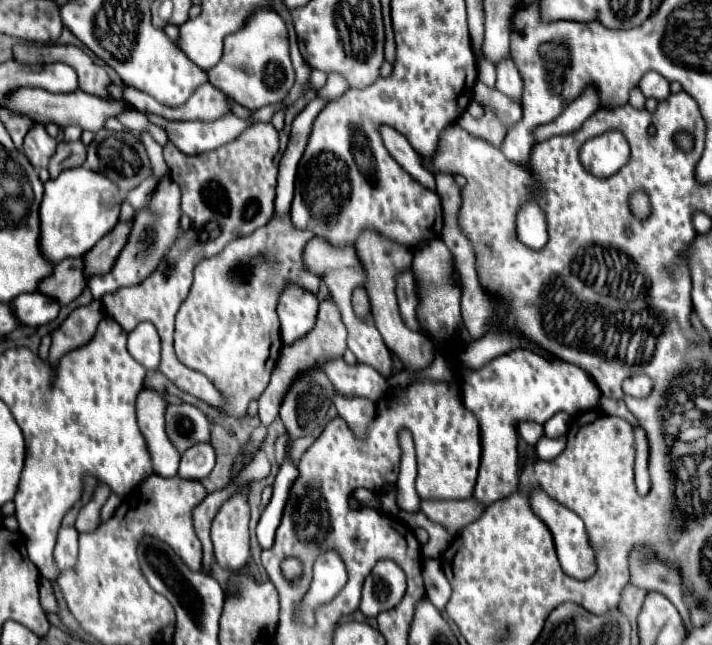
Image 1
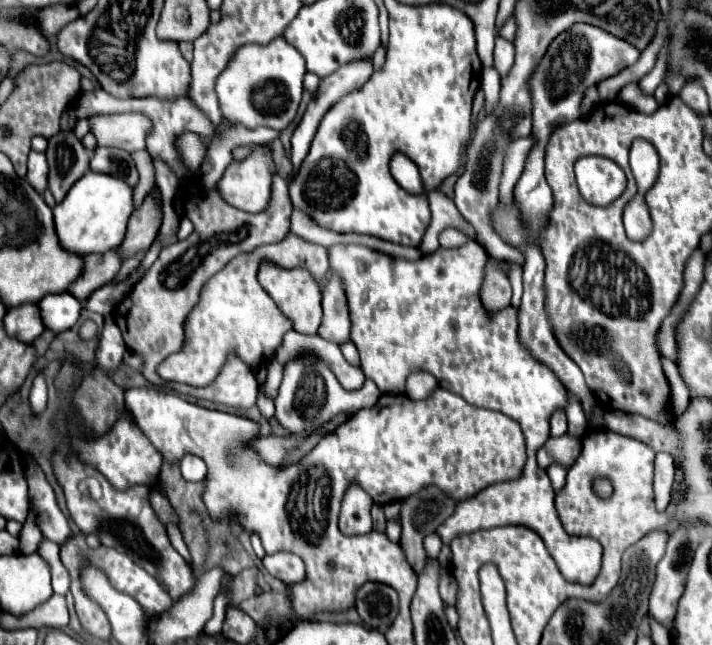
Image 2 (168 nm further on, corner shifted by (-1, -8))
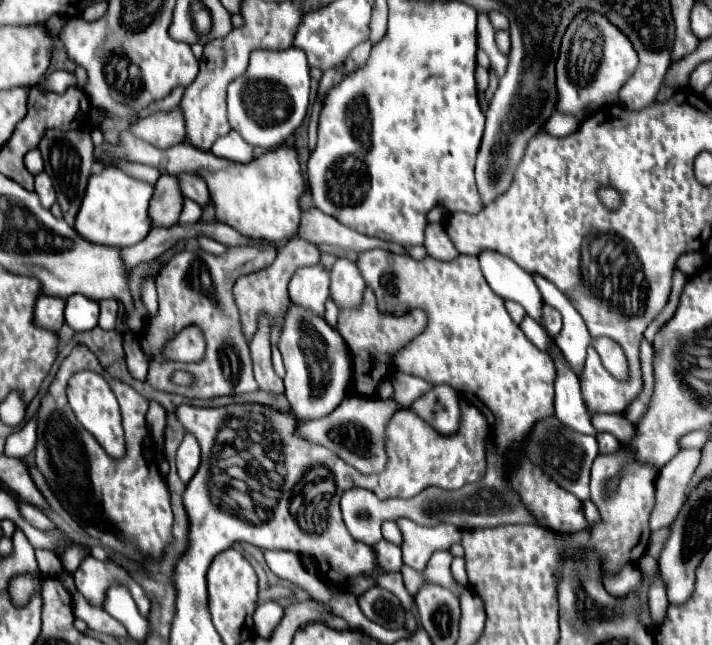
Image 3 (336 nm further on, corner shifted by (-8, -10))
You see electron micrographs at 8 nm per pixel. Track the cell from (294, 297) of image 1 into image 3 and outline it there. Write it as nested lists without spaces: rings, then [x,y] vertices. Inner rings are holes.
[[[323,264],[297,268],[289,280],[289,296],[295,304],[325,314],[325,300],[329,298],[329,272]]]

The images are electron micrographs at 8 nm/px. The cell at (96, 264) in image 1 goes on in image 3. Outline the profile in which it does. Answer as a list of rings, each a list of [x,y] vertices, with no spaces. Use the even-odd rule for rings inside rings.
[[[161,174],[155,184],[155,194],[149,206],[149,214],[153,218],[153,226],[169,228],[179,220],[183,210],[183,192],[179,188],[177,176]]]

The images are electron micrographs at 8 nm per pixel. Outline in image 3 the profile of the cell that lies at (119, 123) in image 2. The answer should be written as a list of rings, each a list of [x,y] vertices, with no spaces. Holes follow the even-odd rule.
[[[179,106],[169,112],[153,112],[151,116],[141,118],[137,124],[131,124],[129,130],[157,148],[169,148],[187,140],[185,118]]]

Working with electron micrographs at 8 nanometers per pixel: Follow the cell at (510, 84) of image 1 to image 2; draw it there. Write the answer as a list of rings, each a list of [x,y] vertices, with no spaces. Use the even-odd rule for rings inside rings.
[[[498,36],[496,48],[494,48],[494,68],[498,70],[500,78],[504,78],[508,76],[512,66],[514,66],[514,44]]]

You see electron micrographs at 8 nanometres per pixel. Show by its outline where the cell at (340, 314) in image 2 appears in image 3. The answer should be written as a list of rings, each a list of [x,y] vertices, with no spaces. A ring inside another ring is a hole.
[[[337,258],[331,268],[331,298],[339,304],[339,308],[355,308],[361,304],[363,290],[365,282],[357,264],[349,258]]]

